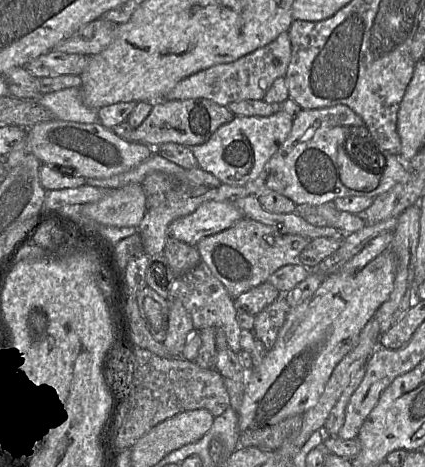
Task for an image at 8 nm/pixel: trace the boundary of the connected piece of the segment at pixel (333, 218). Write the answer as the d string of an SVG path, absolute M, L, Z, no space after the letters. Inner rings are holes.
M328 202L319 206L297 205L296 212L301 216L309 213L324 217L331 227L345 234L350 234L364 228L367 224L359 214L352 214L338 209L334 202Z

